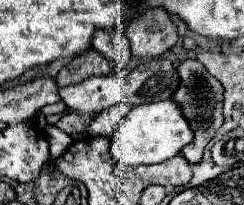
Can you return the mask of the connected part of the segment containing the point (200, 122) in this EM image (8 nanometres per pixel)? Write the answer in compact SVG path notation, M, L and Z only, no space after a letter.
M185 59L185 61L179 63L177 69L181 73L181 85L179 85L179 91L173 95L173 99L175 99L175 103L181 105L185 117L191 123L191 129L195 133L193 143L189 143L181 153L191 165L197 165L203 159L203 149L215 137L217 129L223 125L223 113L221 113L223 87L219 85L219 81L215 77L211 77L207 73L207 69L197 59Z

